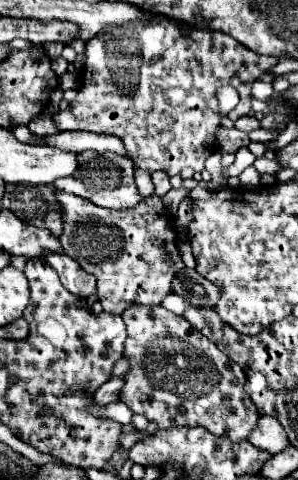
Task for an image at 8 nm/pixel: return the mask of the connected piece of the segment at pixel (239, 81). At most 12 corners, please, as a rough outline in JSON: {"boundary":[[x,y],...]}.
{"boundary":[[171,19],[107,27],[61,131],[121,137],[143,197],[157,169],[203,171],[219,87],[277,57]]}

